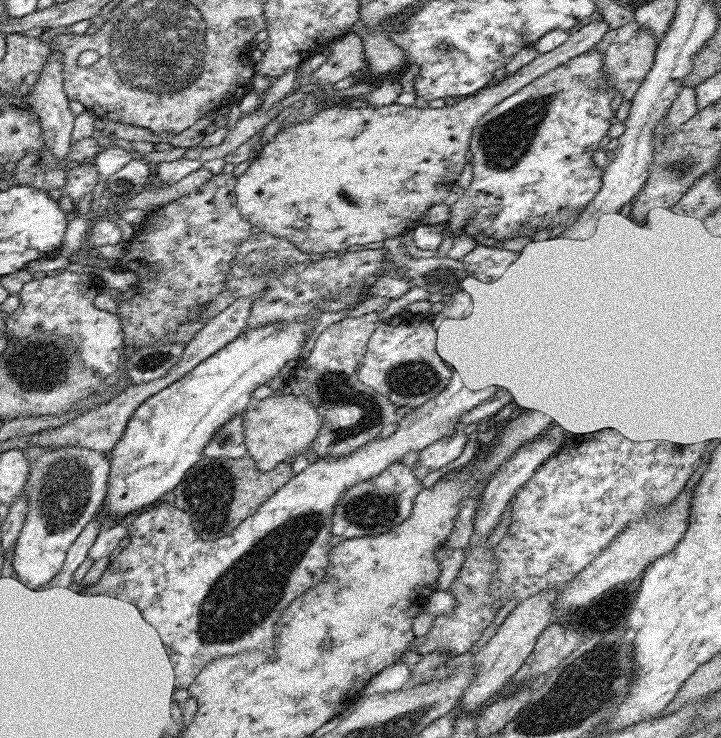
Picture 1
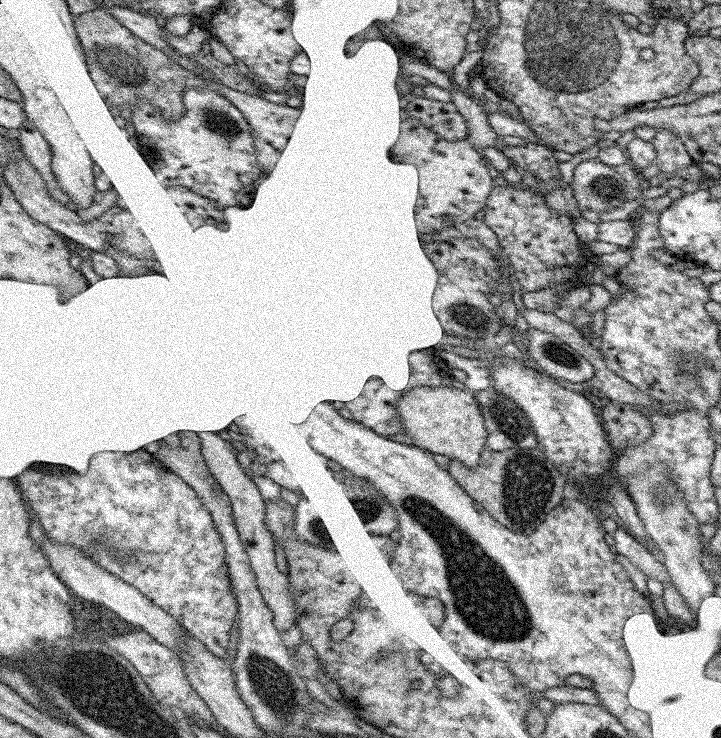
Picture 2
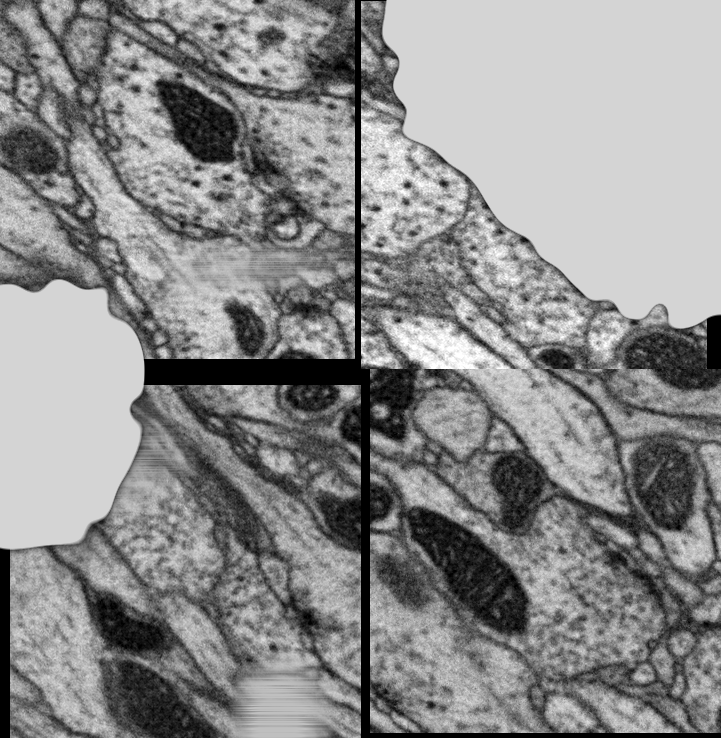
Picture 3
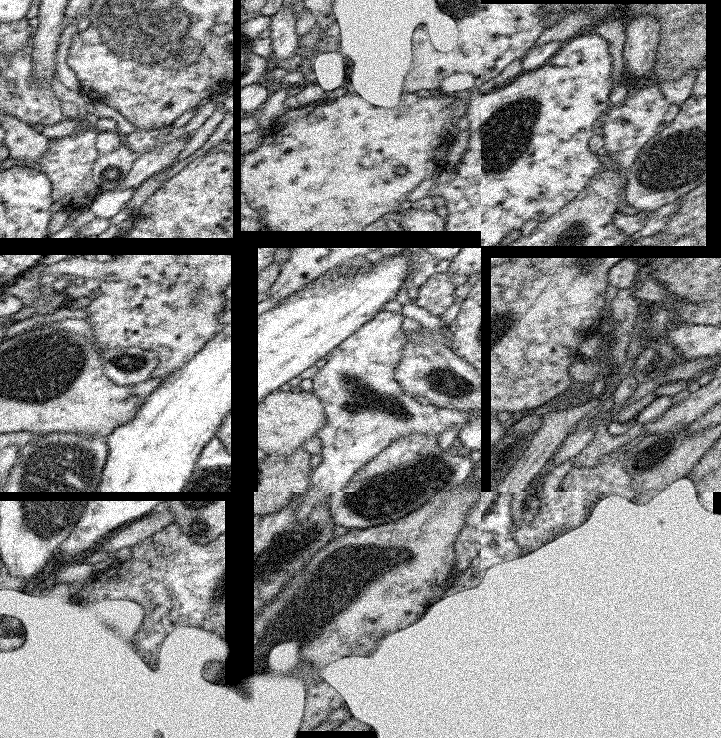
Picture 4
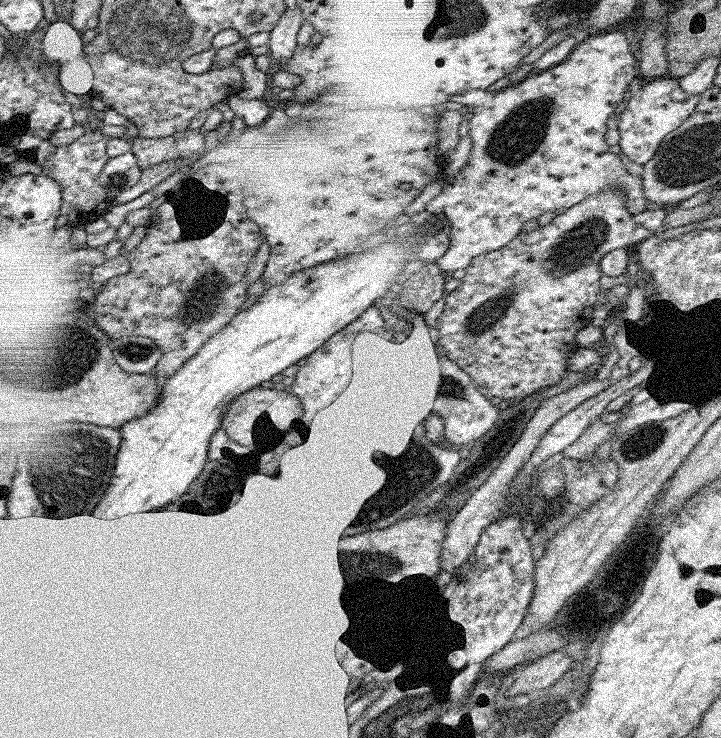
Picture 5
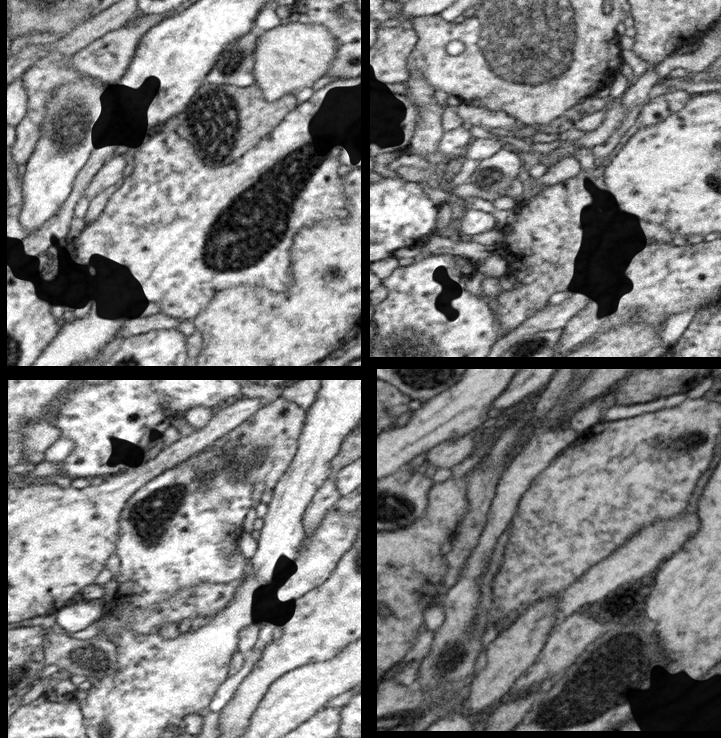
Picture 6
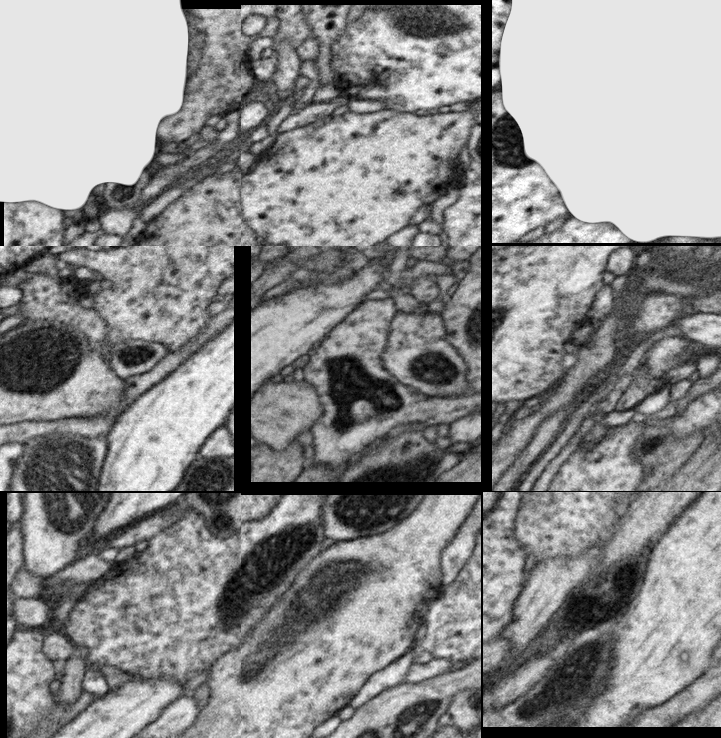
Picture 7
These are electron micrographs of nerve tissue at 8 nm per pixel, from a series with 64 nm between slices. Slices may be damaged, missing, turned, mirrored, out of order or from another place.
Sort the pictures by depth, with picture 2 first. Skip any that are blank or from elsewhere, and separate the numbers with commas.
2, 6, 1, 3, 7, 4, 5

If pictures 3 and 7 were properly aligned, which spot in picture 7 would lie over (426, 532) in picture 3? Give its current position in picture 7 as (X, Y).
(302, 541)

